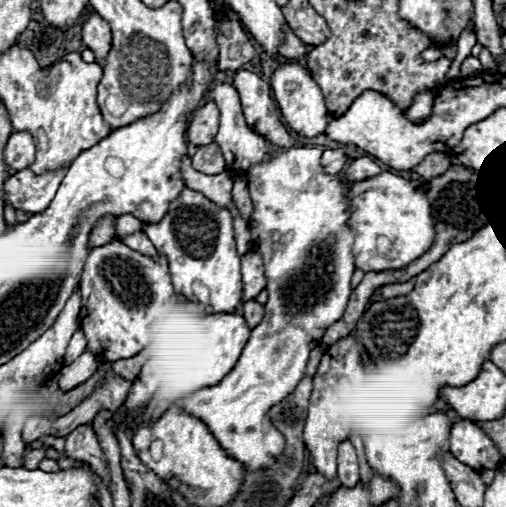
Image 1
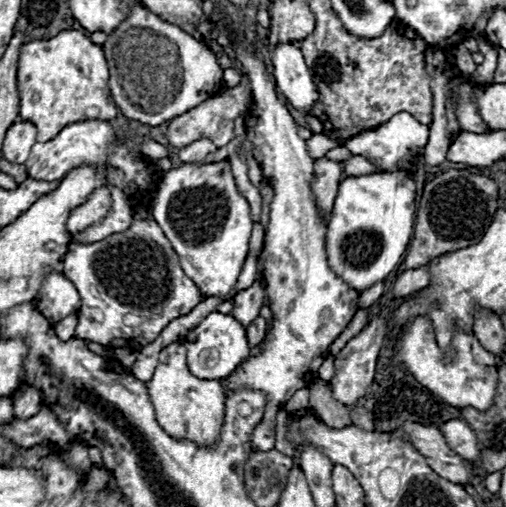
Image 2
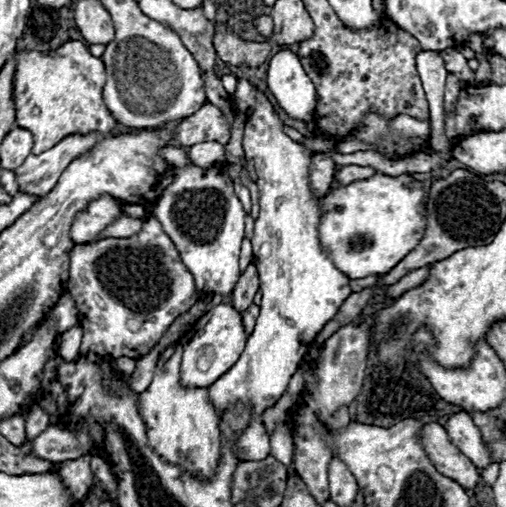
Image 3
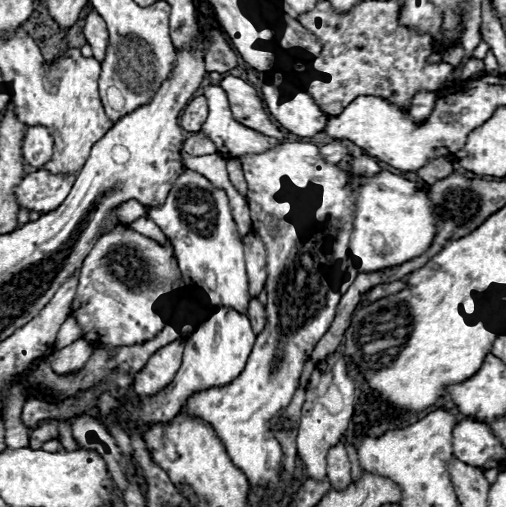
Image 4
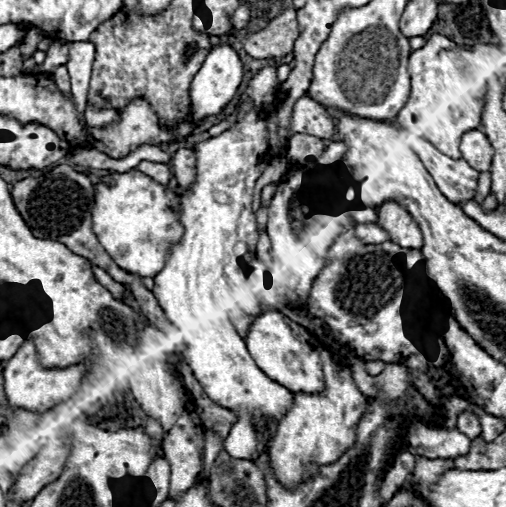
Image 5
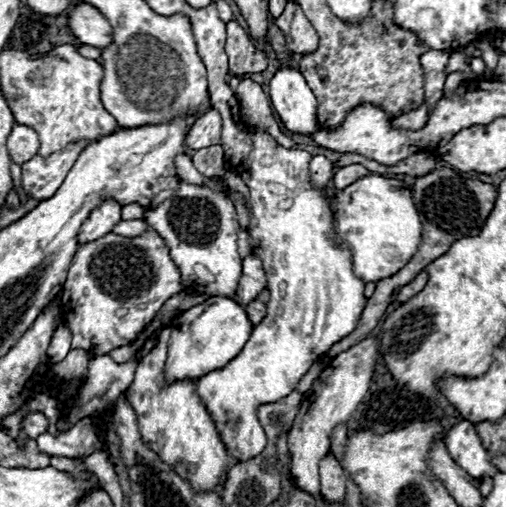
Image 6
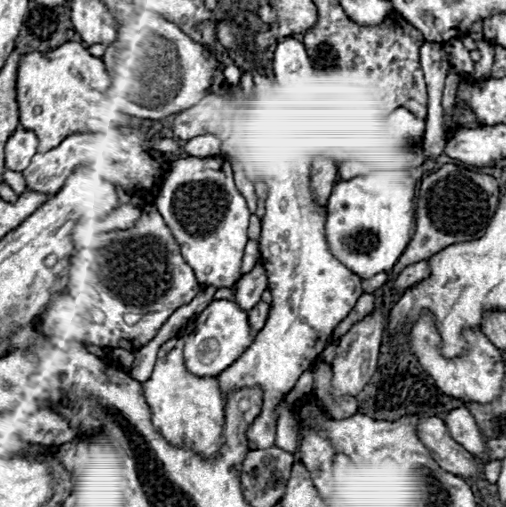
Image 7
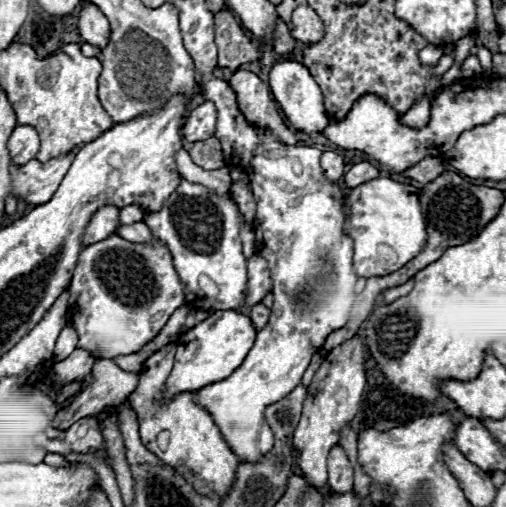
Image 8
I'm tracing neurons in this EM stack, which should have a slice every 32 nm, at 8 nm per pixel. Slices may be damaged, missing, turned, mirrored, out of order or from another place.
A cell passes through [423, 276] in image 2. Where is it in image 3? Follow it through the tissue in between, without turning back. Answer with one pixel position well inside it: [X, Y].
[419, 276]

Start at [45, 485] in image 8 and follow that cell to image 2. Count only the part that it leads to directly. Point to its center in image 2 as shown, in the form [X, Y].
[12, 494]

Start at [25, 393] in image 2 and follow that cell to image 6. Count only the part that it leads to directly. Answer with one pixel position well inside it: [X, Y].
[36, 422]

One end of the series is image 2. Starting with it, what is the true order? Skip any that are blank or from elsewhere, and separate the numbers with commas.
2, 7, 3, 5, 6, 8, 1, 4

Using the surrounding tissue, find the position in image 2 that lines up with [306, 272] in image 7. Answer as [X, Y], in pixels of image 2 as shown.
[305, 287]

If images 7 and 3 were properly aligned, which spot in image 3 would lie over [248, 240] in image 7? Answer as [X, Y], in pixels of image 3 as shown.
[244, 242]

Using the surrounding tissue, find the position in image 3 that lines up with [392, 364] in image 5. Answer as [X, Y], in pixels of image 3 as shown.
[112, 362]

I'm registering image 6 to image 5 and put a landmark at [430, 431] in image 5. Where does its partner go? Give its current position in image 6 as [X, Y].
[72, 428]

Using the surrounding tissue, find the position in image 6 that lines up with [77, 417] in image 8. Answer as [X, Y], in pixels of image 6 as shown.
[78, 419]

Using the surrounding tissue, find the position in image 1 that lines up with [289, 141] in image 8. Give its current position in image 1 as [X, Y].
[288, 142]

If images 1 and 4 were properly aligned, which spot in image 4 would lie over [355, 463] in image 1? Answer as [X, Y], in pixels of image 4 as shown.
[346, 469]

